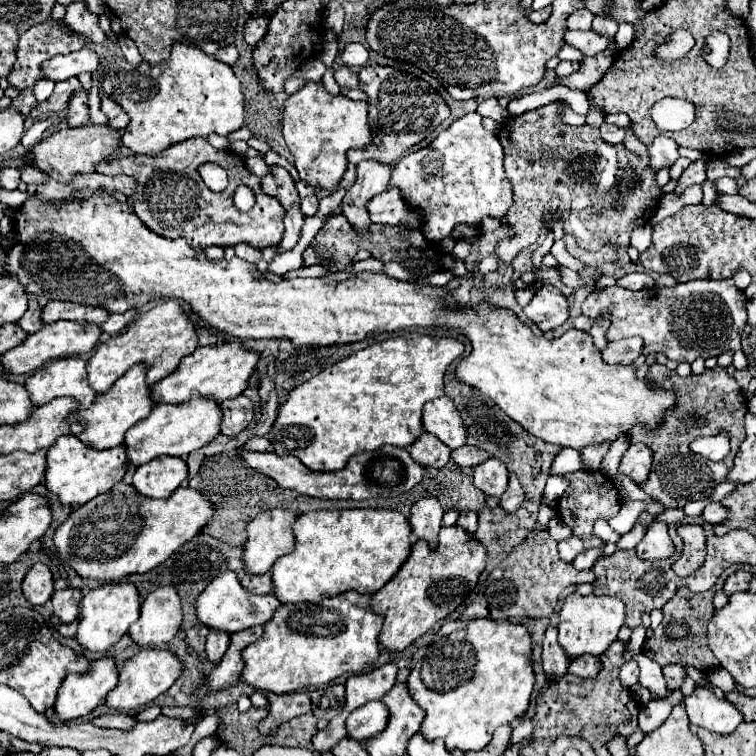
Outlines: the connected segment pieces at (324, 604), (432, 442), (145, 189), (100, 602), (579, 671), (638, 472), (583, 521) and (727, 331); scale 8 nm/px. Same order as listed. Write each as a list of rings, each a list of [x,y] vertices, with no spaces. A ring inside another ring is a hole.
[[[353,590],[343,592],[333,598],[325,598],[319,604],[285,604],[281,606],[275,616],[265,624],[263,636],[249,644],[243,650],[243,660],[245,660],[245,670],[241,680],[253,686],[255,690],[265,690],[273,694],[289,694],[289,692],[301,692],[307,690],[309,686],[323,686],[329,684],[331,680],[343,676],[343,674],[361,674],[369,668],[379,658],[379,632],[381,632],[383,616],[375,614],[371,610],[371,596],[357,594]],[[351,610],[363,610],[359,616],[353,616]]]
[[[423,432],[417,438],[417,442],[413,442],[409,454],[417,464],[435,466],[435,468],[445,466],[451,458],[449,448],[443,442],[437,442],[437,438],[433,438],[433,434],[429,434],[429,432]]]
[[[189,138],[189,142],[181,142],[165,150],[161,158],[133,154],[125,158],[105,160],[95,166],[95,172],[107,176],[133,176],[137,182],[137,190],[133,192],[133,210],[141,222],[163,238],[185,238],[195,250],[205,250],[207,246],[229,248],[241,242],[247,242],[249,246],[261,250],[267,246],[277,246],[277,242],[281,242],[281,234],[285,232],[285,208],[273,196],[261,192],[259,178],[245,168],[243,158],[231,150],[215,150],[207,138]],[[203,162],[217,162],[227,170],[227,190],[217,194],[203,184],[197,170]],[[241,184],[251,186],[255,194],[255,206],[247,214],[239,214],[239,210],[233,206],[233,192]]]
[[[111,582],[99,588],[91,588],[85,592],[79,604],[77,640],[83,648],[91,652],[107,652],[139,618],[139,612],[141,612],[141,598],[133,582]]]
[[[583,654],[573,658],[571,666],[569,666],[569,674],[575,674],[579,678],[595,678],[601,670],[601,660],[599,656],[591,656],[591,654]]]
[[[631,444],[619,462],[619,472],[643,484],[651,472],[651,450],[645,444]]]
[[[593,470],[571,472],[571,474],[565,474],[563,478],[569,480],[569,488],[559,498],[559,504],[557,504],[559,518],[572,529],[573,535],[583,540],[585,550],[600,547],[602,540],[593,534],[593,524],[599,518],[609,520],[609,518],[617,516],[617,512],[621,508],[617,486],[613,484],[613,480],[609,476],[605,476],[599,470],[595,470],[595,472]]]
[[[731,278],[727,280],[693,280],[687,284],[679,284],[675,288],[649,288],[649,290],[627,290],[621,286],[609,286],[601,292],[591,292],[587,300],[581,304],[583,314],[599,314],[601,310],[609,310],[613,324],[607,330],[607,340],[619,340],[629,336],[641,336],[645,340],[645,352],[633,362],[635,367],[643,365],[647,354],[661,352],[669,360],[677,362],[693,362],[697,358],[711,358],[719,356],[727,350],[739,350],[741,348],[741,330],[747,324],[747,312],[745,312],[747,298],[743,290],[739,290]]]

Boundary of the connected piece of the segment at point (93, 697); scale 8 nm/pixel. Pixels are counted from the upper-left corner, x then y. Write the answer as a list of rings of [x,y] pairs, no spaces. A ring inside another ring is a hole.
[[[111,656],[91,662],[87,672],[67,674],[55,702],[57,716],[71,720],[91,714],[97,706],[105,704],[105,694],[117,686],[117,678],[119,670]]]

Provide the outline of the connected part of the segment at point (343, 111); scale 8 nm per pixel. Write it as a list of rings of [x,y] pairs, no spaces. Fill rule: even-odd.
[[[307,82],[285,102],[283,138],[295,158],[293,164],[299,176],[315,188],[325,188],[333,192],[347,170],[345,152],[349,148],[363,148],[371,144],[367,102],[349,100],[341,94],[333,96],[325,90],[323,82]]]

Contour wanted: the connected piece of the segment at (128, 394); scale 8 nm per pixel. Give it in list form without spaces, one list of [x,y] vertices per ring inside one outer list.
[[[137,364],[133,366],[129,372],[125,372],[105,394],[99,394],[95,398],[95,402],[89,408],[83,408],[75,414],[75,420],[79,420],[81,424],[85,424],[85,430],[79,434],[81,442],[89,444],[91,448],[97,450],[105,450],[105,448],[113,448],[119,446],[125,438],[125,432],[137,424],[139,420],[147,418],[153,410],[153,406],[157,404],[153,400],[153,392],[151,386],[145,382],[145,370],[149,370],[145,364]]]

